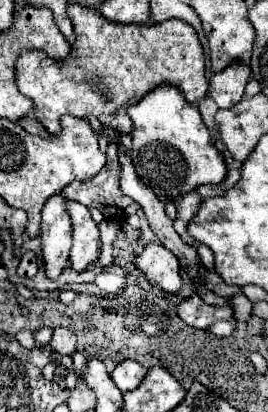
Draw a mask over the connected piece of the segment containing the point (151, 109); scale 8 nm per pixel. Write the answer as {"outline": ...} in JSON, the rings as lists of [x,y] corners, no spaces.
{"outline":[[[160,86],[126,112],[134,122],[130,150],[136,172],[146,186],[158,192],[160,200],[172,202],[190,188],[198,188],[200,184],[220,184],[226,178],[228,166],[224,156],[212,142],[210,130],[202,122],[198,108],[188,104],[178,88]]]}

